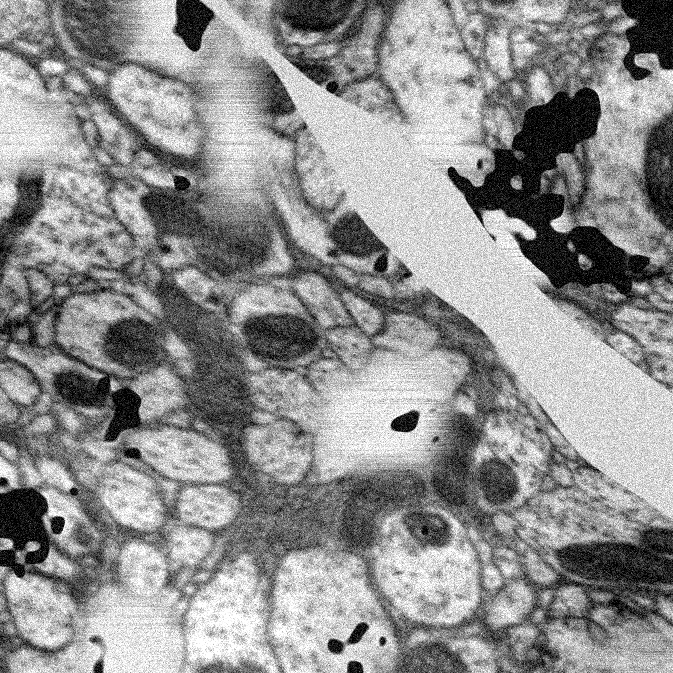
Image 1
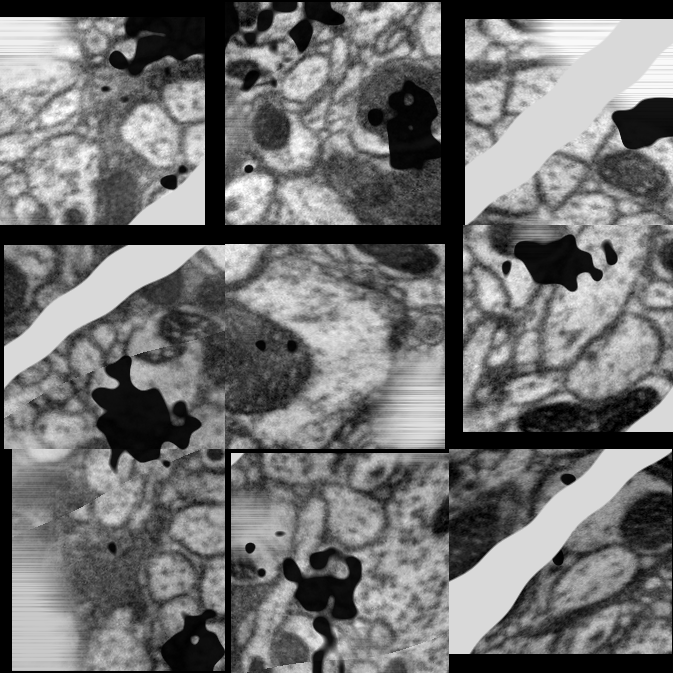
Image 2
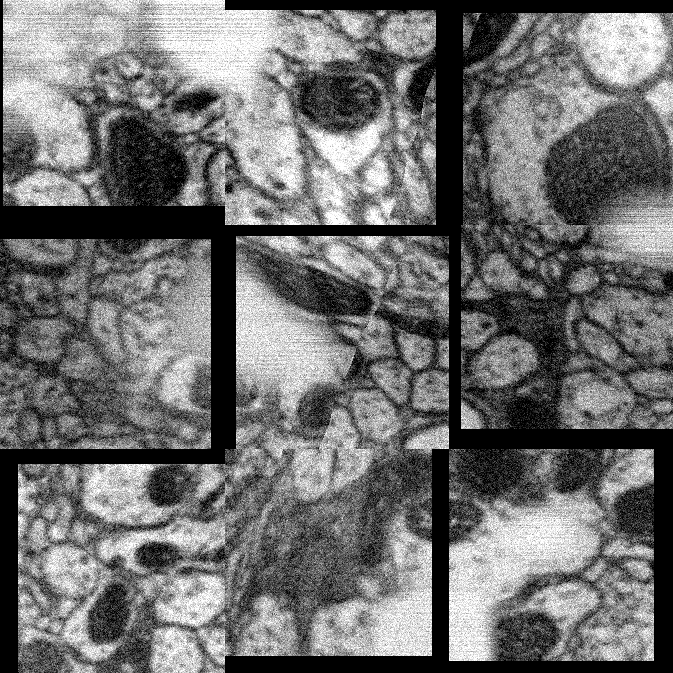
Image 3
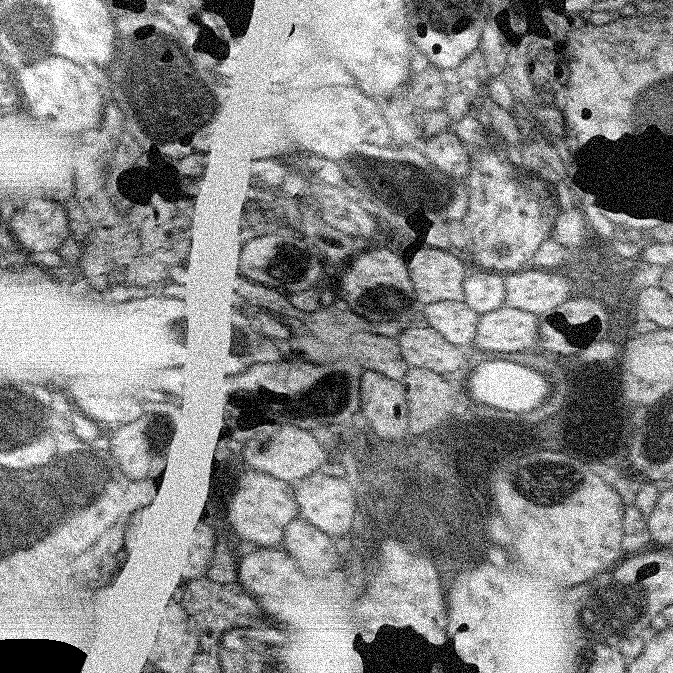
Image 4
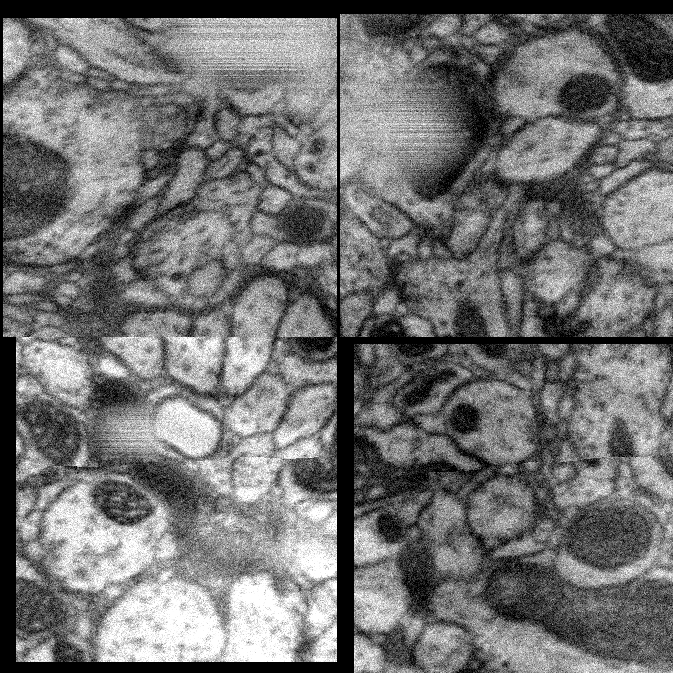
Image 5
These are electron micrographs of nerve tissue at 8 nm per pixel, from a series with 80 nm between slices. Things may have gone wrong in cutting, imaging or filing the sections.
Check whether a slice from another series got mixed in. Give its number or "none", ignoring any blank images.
none

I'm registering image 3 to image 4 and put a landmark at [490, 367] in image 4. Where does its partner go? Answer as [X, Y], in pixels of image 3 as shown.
[432, 431]

